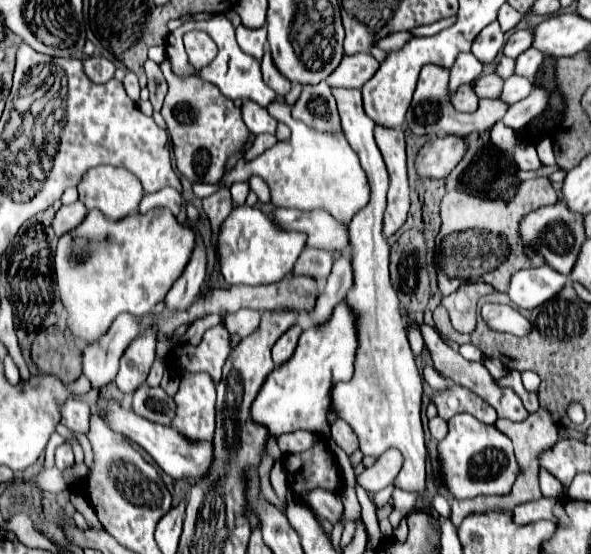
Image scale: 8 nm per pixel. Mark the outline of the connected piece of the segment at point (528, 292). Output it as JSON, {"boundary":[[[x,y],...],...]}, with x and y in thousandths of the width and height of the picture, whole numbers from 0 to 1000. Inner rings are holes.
{"boundary":[[[910,482],[876,489],[863,507],[860,536],[873,554],[907,558],[941,536],[958,514],[961,500],[934,482]]]}

